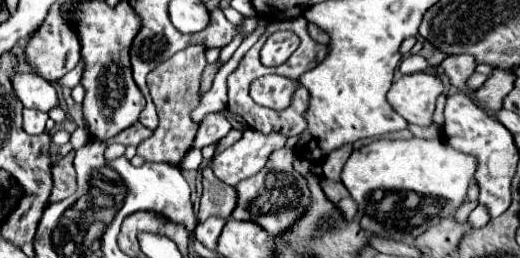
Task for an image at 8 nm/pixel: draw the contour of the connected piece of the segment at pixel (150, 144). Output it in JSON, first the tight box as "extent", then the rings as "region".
{"extent":[137,45,205,165],"region":[[[189,45],[187,49],[175,53],[171,59],[159,63],[149,75],[147,75],[147,87],[151,93],[151,99],[157,107],[159,115],[159,127],[153,131],[149,139],[145,139],[139,147],[137,153],[145,157],[145,161],[171,161],[171,165],[181,165],[183,157],[191,149],[191,141],[197,133],[197,125],[191,121],[189,113],[199,105],[197,89],[199,89],[199,79],[201,71],[205,69],[205,49]]]}

